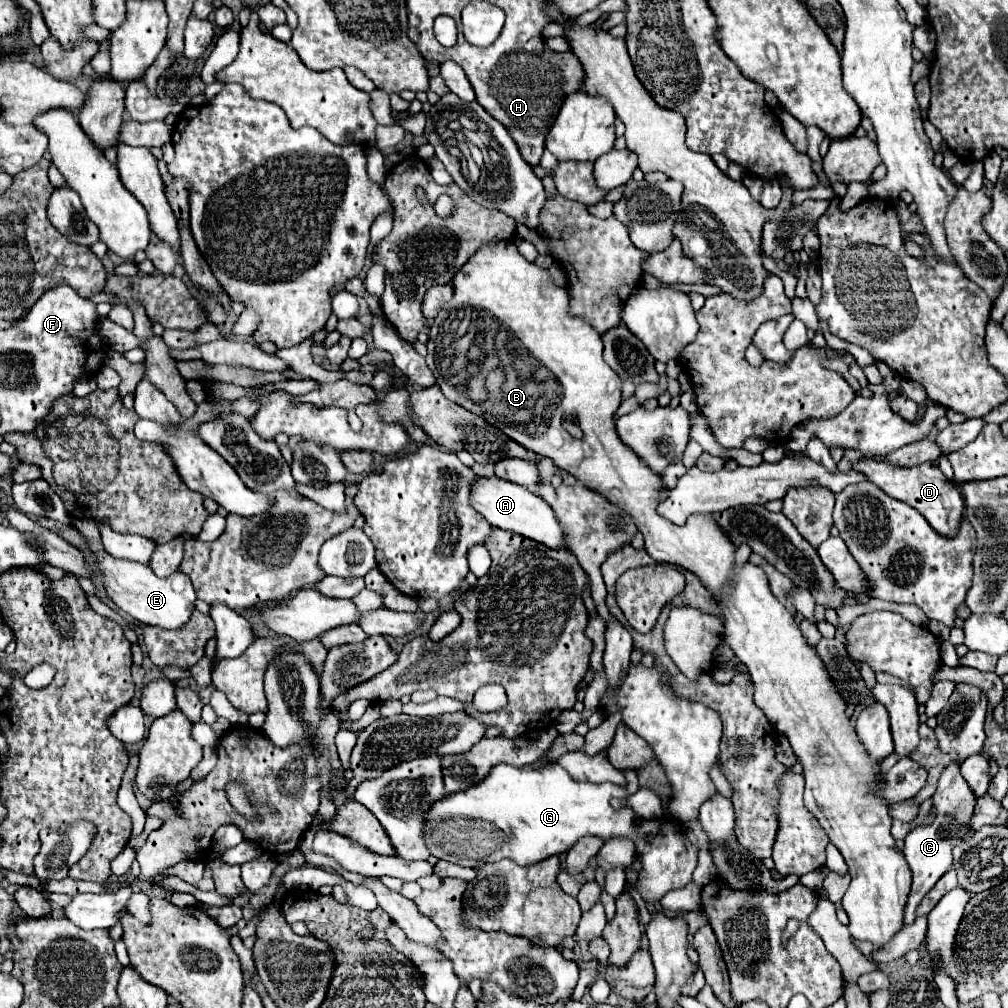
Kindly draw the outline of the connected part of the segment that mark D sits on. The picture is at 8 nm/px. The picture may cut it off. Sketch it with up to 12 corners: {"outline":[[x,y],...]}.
{"outline":[[861,458],[855,470],[913,506],[947,538],[959,532],[961,492],[939,468]]}

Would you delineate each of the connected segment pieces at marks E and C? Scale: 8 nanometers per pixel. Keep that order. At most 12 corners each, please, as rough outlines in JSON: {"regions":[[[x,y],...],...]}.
{"regions":[[[93,520],[73,524],[105,594],[137,622],[173,630],[197,598],[189,576],[113,558]],[[951,764],[933,796],[937,816],[913,828],[905,926],[969,832],[975,796]]]}

